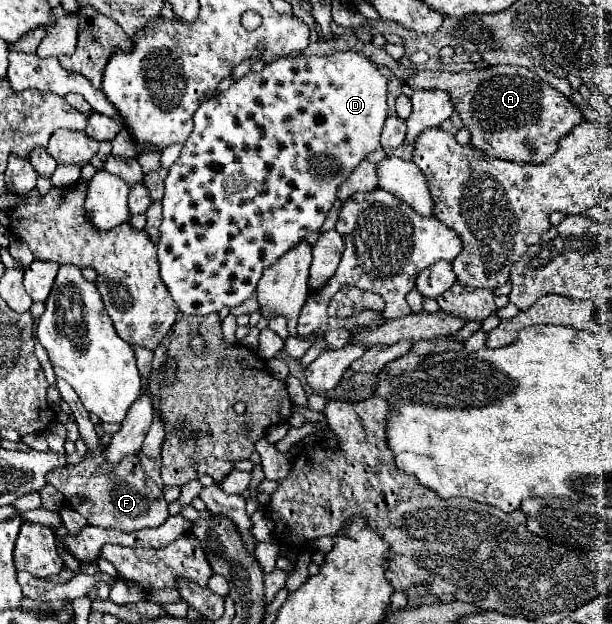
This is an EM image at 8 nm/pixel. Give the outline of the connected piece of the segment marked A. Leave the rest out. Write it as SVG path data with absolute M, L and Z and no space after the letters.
M353 32L329 42L309 44L305 50L301 50L299 56L325 56L339 50L353 50L365 54L367 58L371 58L373 64L389 68L411 90L447 92L461 122L471 132L471 146L481 150L489 158L501 158L521 164L543 164L557 150L557 140L569 134L583 120L581 110L577 110L561 92L543 82L535 72L521 66L489 66L469 72L415 70L413 74L407 74L407 70L397 60L393 60L383 48L363 44L355 38Z

